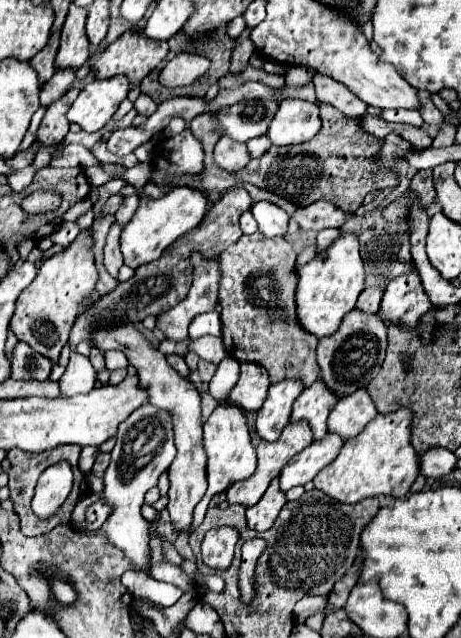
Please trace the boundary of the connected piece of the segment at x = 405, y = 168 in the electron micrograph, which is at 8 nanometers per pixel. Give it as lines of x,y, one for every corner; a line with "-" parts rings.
389,134
385,138
385,144
381,147
381,156
377,158
377,163
399,174
399,186
393,188
391,200
399,200
409,188
409,178
417,174
417,168
411,168
405,162
405,154
409,152
413,152
413,146
407,140
403,140
399,134

